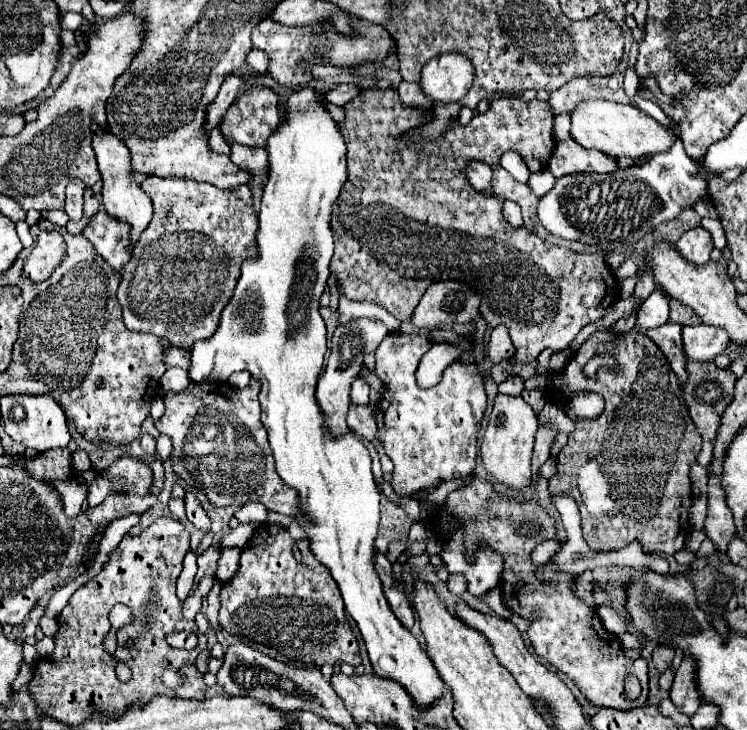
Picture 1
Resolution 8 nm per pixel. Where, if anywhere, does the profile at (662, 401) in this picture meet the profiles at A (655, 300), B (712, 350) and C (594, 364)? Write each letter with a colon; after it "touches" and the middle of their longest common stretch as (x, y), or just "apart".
A: touches (639, 331)
B: apart
C: touches (601, 367)

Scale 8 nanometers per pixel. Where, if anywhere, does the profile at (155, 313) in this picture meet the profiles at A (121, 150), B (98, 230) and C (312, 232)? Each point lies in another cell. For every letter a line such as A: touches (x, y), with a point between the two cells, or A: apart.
A: touches (152, 212)
B: touches (129, 259)
C: touches (235, 285)

